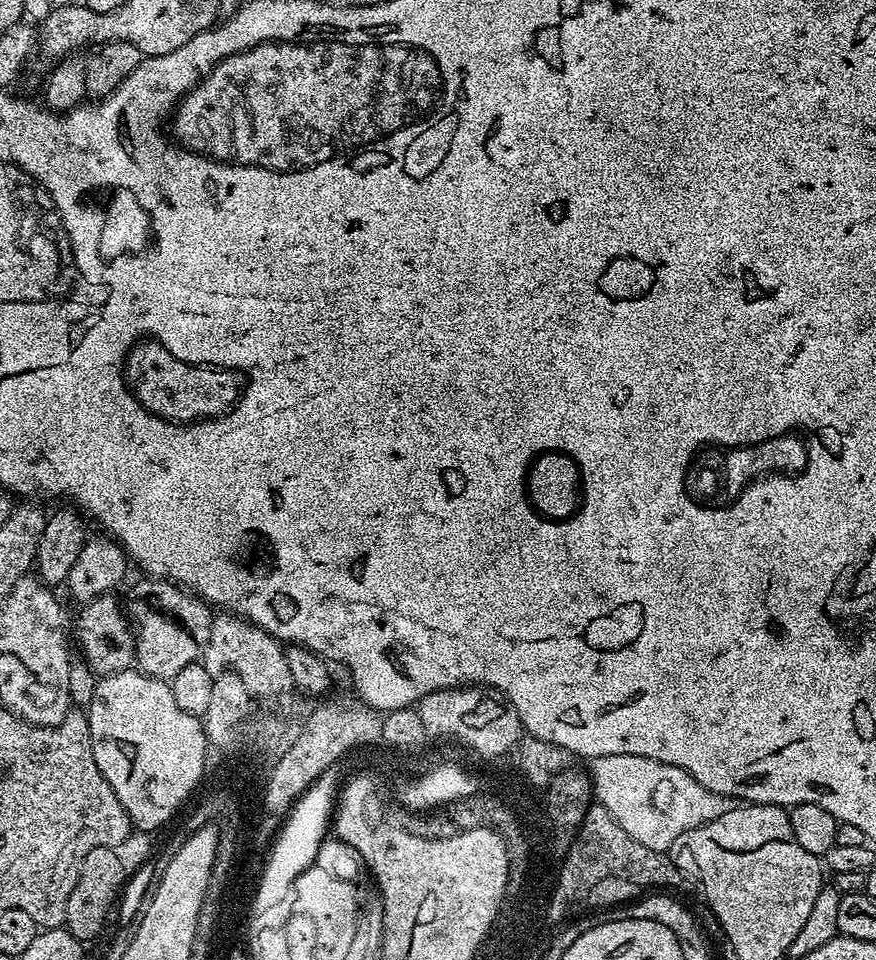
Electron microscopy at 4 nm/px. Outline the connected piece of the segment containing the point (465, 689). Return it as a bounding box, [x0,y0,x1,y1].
[418,686,522,757]

